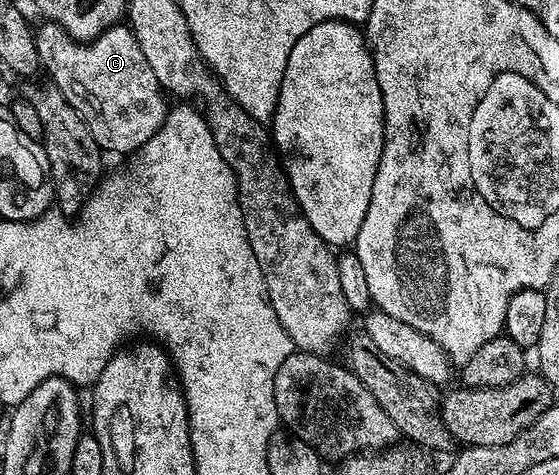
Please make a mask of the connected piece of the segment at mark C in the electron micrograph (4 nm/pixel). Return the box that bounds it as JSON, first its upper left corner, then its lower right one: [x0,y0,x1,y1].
[35,23,167,154]

